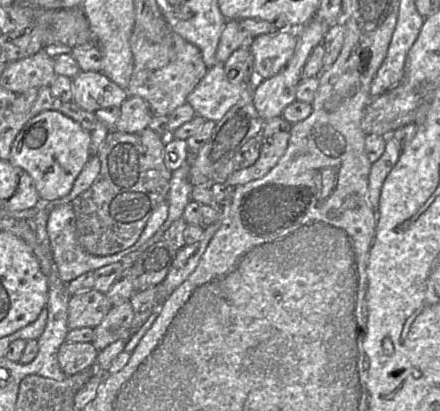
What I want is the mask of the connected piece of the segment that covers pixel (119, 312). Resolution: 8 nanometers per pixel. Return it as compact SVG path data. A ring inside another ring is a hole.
M130 301L114 305L94 328L92 344L99 352L118 340L128 340L133 335L134 319L135 311Z

